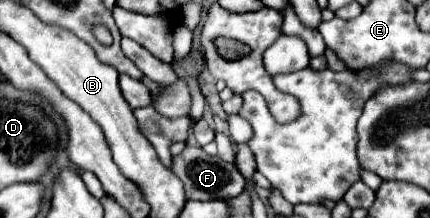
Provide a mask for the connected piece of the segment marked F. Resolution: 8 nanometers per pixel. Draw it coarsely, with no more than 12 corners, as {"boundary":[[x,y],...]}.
{"boundary":[[199,146],[173,156],[187,200],[229,200],[245,188],[235,164]]}

